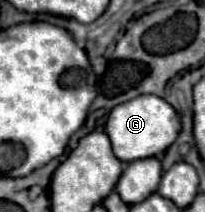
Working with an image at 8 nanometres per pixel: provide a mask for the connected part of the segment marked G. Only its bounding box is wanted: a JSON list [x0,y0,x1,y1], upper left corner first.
[105,95,181,163]

